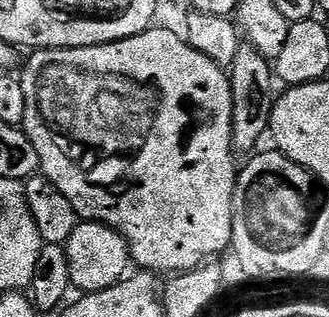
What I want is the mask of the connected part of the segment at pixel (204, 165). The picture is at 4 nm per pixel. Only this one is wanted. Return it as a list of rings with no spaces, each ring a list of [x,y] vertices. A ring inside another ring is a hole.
[[[152,26],[141,34],[119,40],[116,44],[98,44],[97,46],[85,46],[84,48],[41,48],[32,51],[28,56],[31,57],[29,57],[28,60],[26,57],[25,63],[21,68],[21,79],[25,86],[25,118],[23,119],[21,127],[23,131],[27,133],[29,142],[33,142],[33,146],[37,150],[42,175],[47,176],[49,182],[53,182],[53,186],[57,186],[57,190],[61,190],[61,194],[65,194],[65,198],[69,198],[69,202],[73,202],[73,210],[77,210],[80,221],[104,224],[113,230],[117,230],[125,238],[127,248],[131,252],[132,261],[134,261],[136,265],[139,264],[138,267],[140,269],[146,270],[152,274],[160,274],[159,272],[171,272],[167,274],[192,272],[194,268],[201,268],[212,258],[215,258],[218,252],[228,251],[228,249],[231,248],[233,218],[235,217],[235,182],[237,179],[237,164],[235,168],[237,153],[233,140],[233,94],[231,93],[231,81],[228,73],[220,68],[217,62],[213,62],[209,58],[205,58],[205,54],[193,50],[193,46],[189,46],[186,39],[184,39],[180,33],[178,36],[177,33],[170,32],[167,28],[158,28],[158,26]]]

